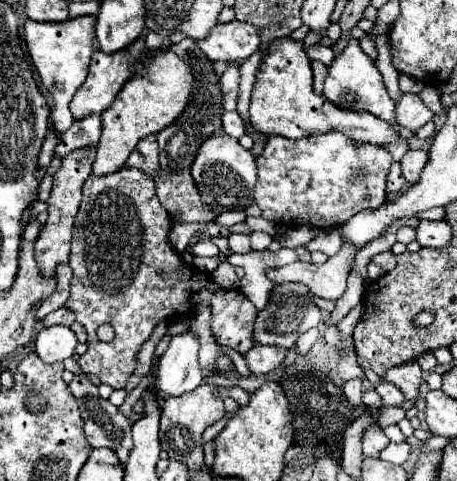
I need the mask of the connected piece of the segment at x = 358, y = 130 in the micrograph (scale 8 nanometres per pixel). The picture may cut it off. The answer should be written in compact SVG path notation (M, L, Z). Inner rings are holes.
M292 37L272 41L264 53L264 61L256 73L256 83L250 97L250 123L266 137L282 135L288 139L302 139L316 133L340 131L354 141L372 145L392 145L402 139L388 121L382 121L366 111L352 113L336 109L336 105L332 105L324 95L316 95L312 91L310 59L302 47L302 41L294 41Z

